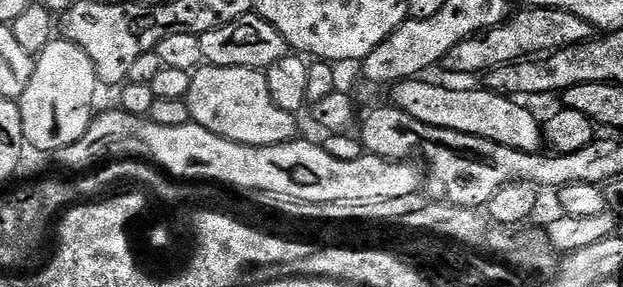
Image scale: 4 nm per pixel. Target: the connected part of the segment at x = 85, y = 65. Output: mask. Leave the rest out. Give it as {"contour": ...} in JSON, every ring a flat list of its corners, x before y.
{"contour":[[63,38,51,40,35,57,35,62,30,86,26,86,26,94,18,101,24,139,29,149,56,154,61,148,78,142,92,124,92,103,98,89,94,62,90,62,90,54,82,46]]}

